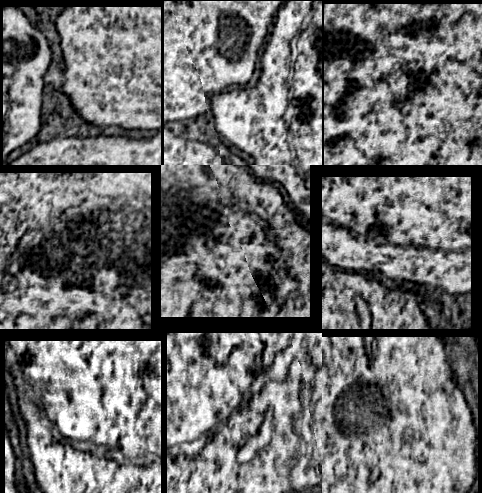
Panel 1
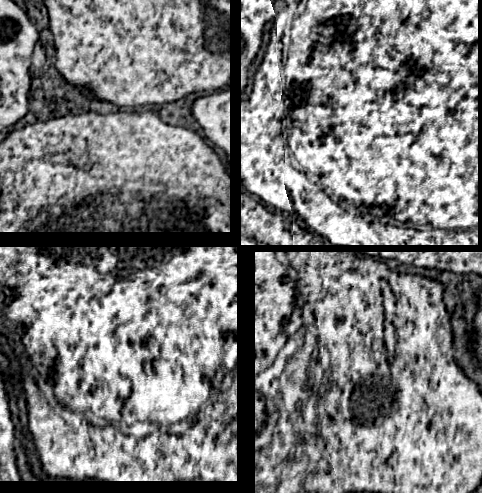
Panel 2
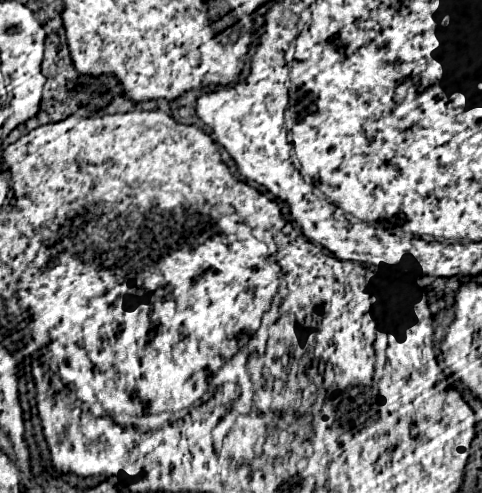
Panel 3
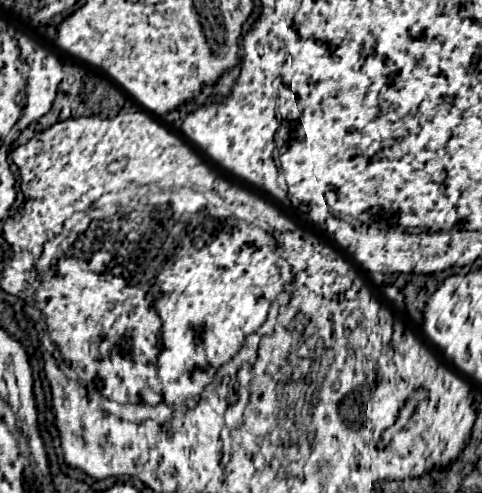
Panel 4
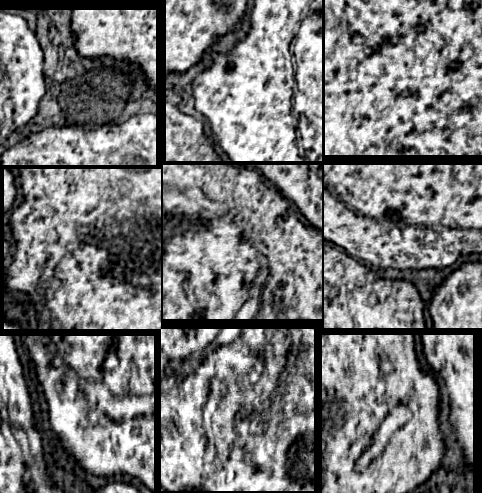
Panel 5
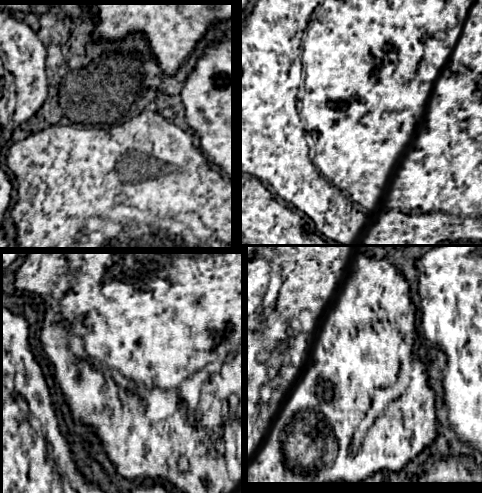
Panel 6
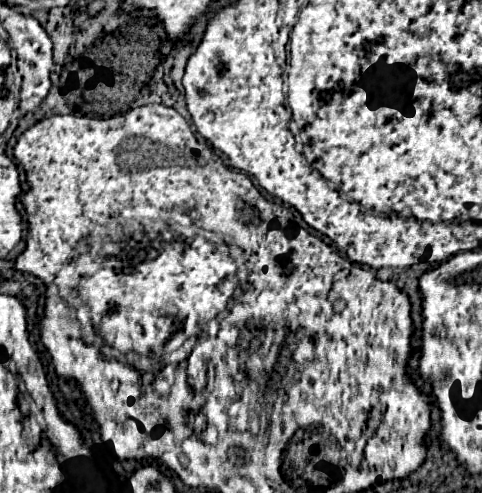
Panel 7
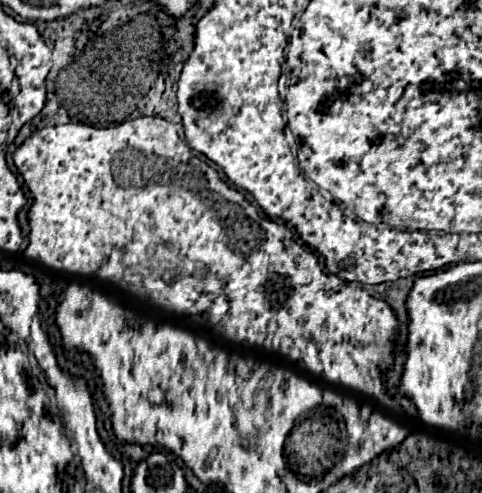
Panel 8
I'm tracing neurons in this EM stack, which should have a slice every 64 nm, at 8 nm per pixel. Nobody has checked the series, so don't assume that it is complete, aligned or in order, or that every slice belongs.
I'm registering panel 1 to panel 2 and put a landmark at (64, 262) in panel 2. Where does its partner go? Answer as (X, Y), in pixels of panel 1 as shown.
(58, 279)

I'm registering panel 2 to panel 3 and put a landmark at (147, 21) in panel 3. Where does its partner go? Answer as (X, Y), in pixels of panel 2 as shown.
(137, 19)

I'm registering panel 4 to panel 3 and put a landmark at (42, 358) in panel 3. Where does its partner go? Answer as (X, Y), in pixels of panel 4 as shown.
(50, 362)

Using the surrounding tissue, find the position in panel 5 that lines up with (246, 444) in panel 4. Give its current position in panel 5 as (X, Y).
(229, 439)

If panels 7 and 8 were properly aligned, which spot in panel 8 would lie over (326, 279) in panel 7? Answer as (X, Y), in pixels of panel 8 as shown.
(319, 300)

